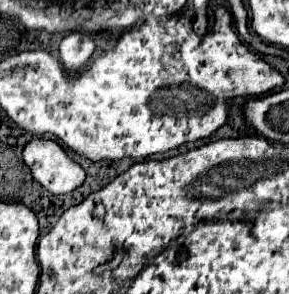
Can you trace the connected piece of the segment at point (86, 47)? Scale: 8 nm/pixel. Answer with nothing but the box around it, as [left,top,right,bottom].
[61,32,95,74]

